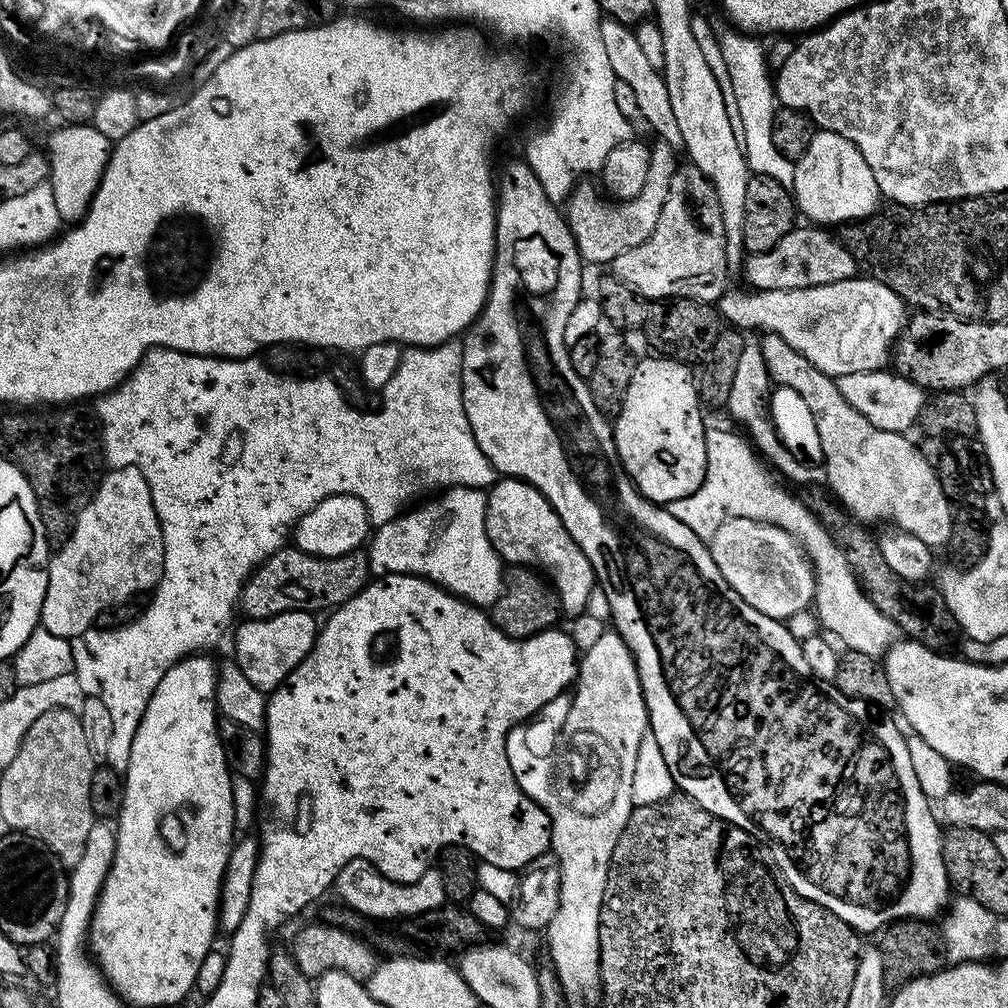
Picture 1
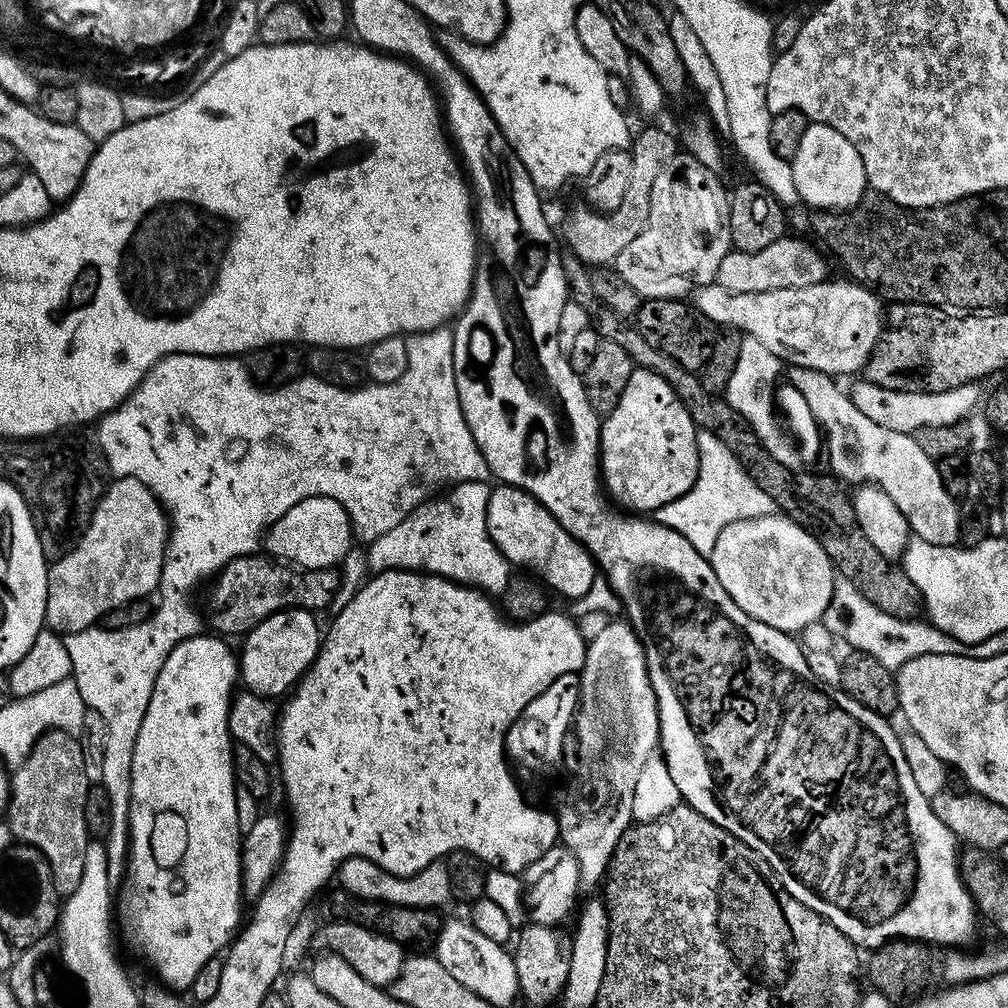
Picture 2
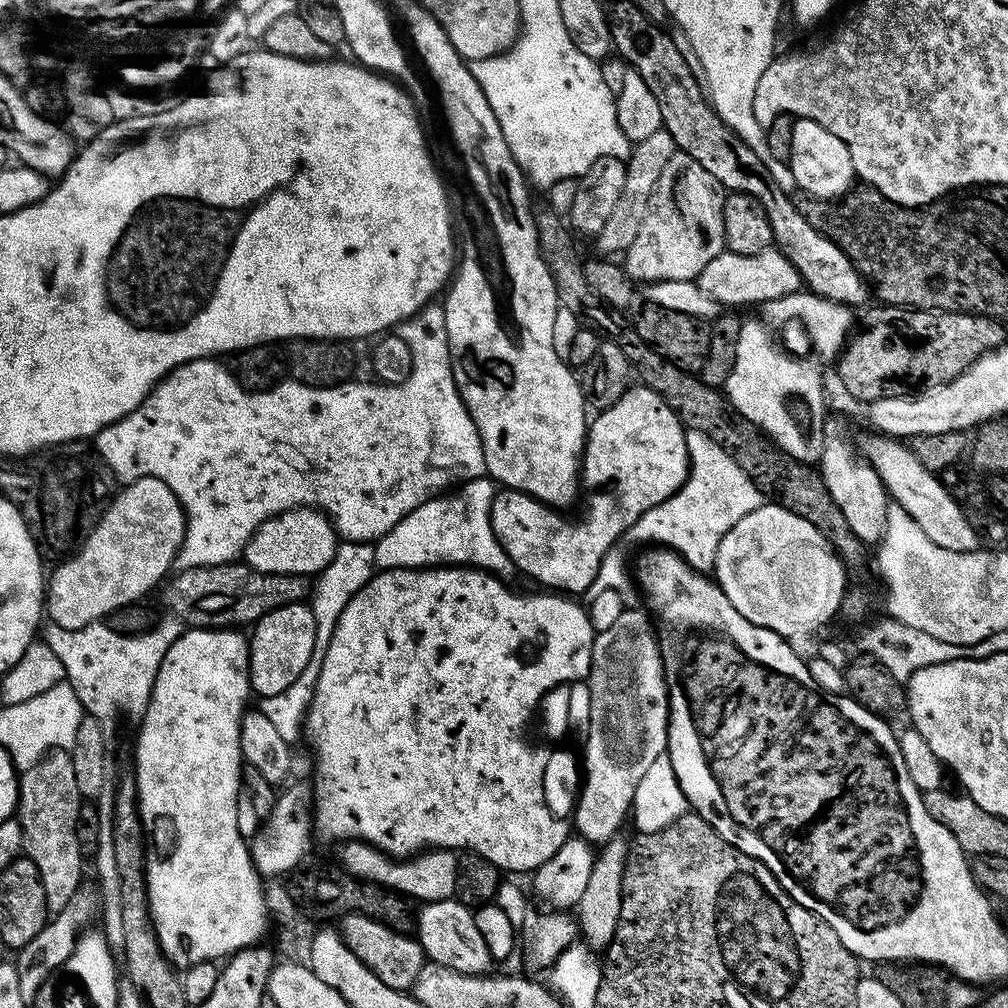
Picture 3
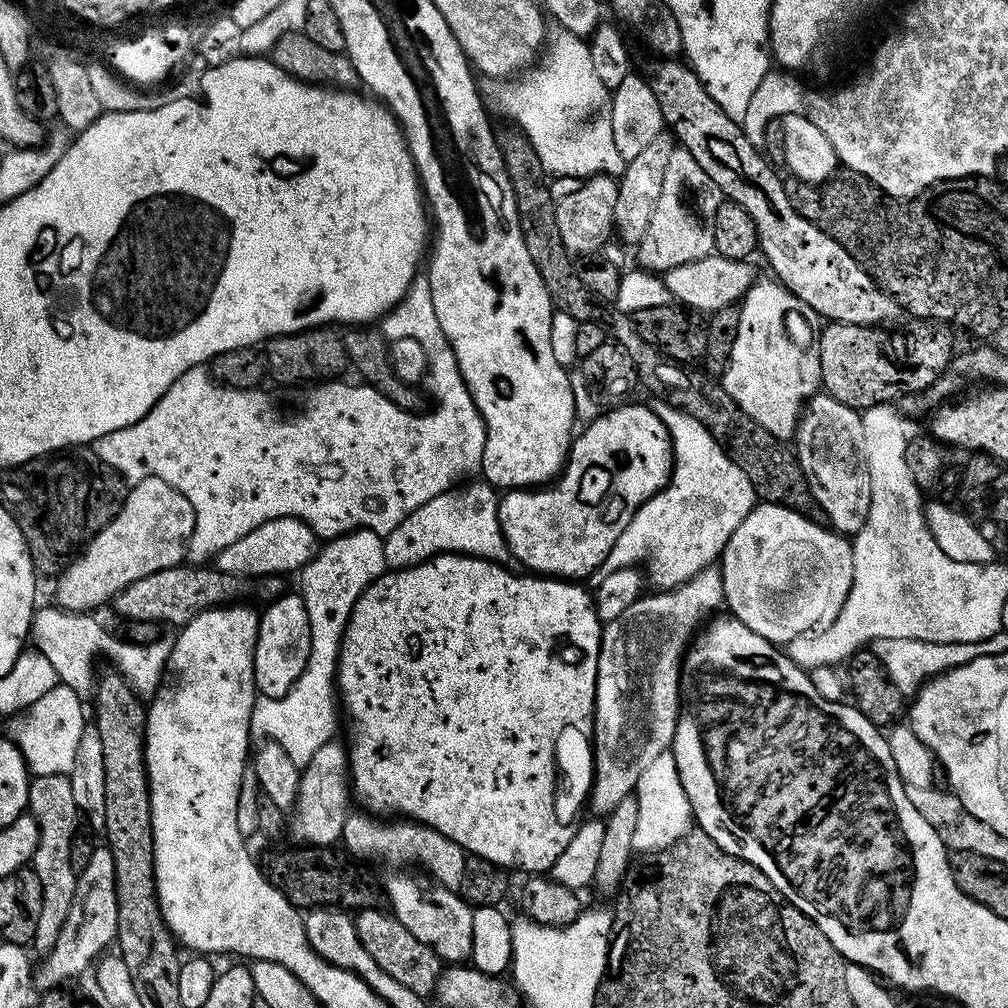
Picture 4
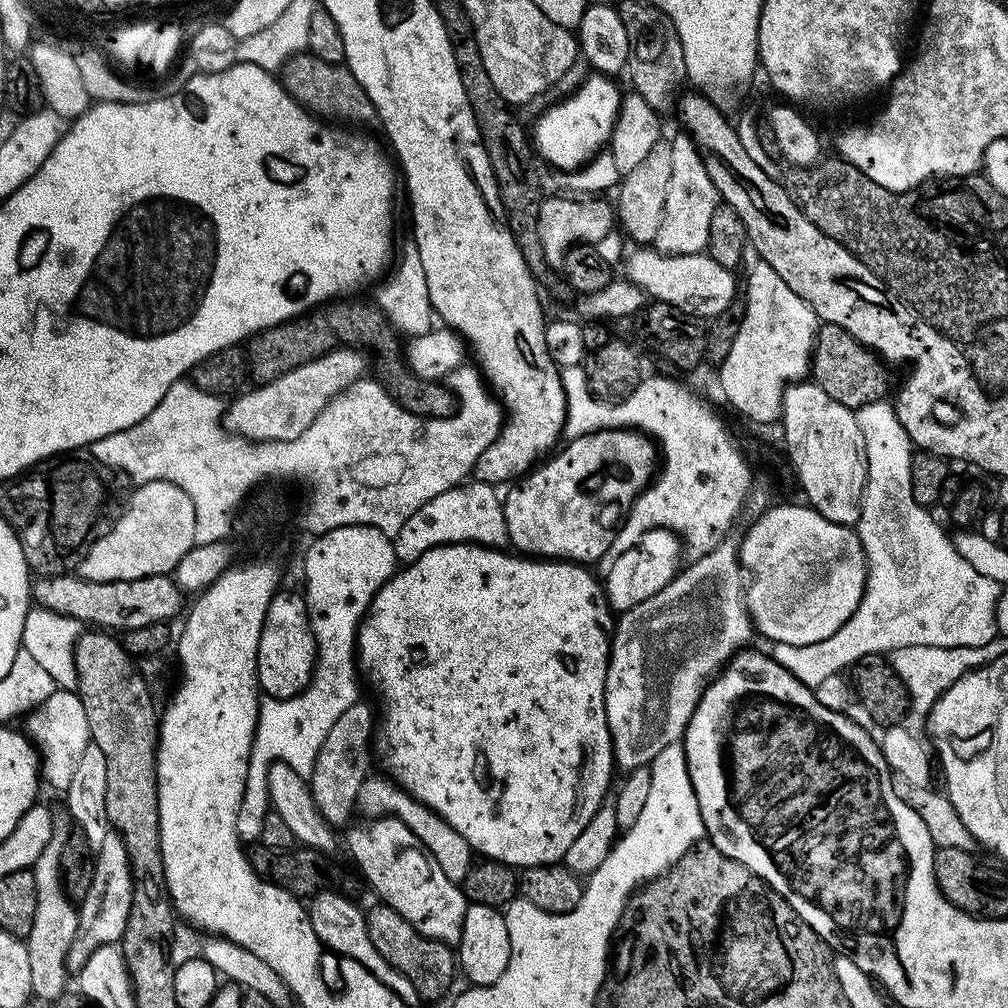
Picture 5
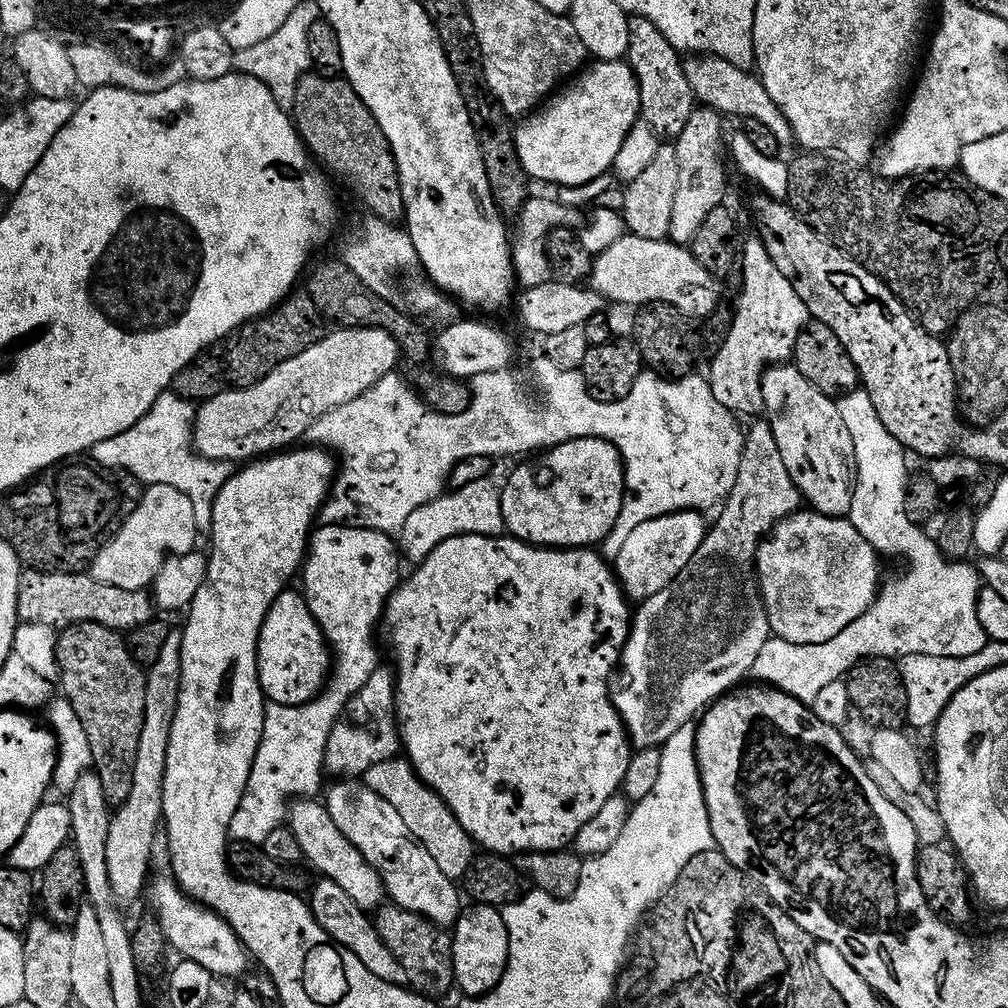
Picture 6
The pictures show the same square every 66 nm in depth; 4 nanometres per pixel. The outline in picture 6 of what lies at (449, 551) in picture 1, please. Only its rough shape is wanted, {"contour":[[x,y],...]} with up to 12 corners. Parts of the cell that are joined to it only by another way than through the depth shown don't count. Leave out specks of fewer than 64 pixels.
{"contour":[[474,478],[406,518],[398,548],[419,562],[445,536],[484,532],[498,496]]}

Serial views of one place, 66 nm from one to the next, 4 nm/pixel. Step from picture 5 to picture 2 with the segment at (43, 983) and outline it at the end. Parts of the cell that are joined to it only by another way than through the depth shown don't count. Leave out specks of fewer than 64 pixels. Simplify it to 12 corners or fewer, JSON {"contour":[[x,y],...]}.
{"contour":[[45,732],[10,776],[6,823],[66,898],[90,829],[84,749]]}

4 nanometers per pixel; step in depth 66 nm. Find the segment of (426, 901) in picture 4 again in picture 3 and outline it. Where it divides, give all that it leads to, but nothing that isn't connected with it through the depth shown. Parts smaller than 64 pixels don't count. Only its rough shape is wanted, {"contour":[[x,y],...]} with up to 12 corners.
{"contour":[[453,898],[421,908],[414,932],[431,963],[468,976],[494,961],[473,909]]}

